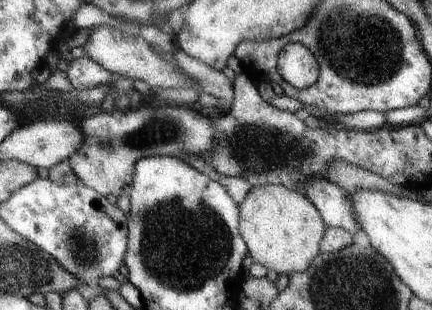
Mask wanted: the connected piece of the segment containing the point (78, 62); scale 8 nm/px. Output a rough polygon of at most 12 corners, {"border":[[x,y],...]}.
{"border":[[85,56],[68,62],[72,88],[87,89],[112,75]]}

